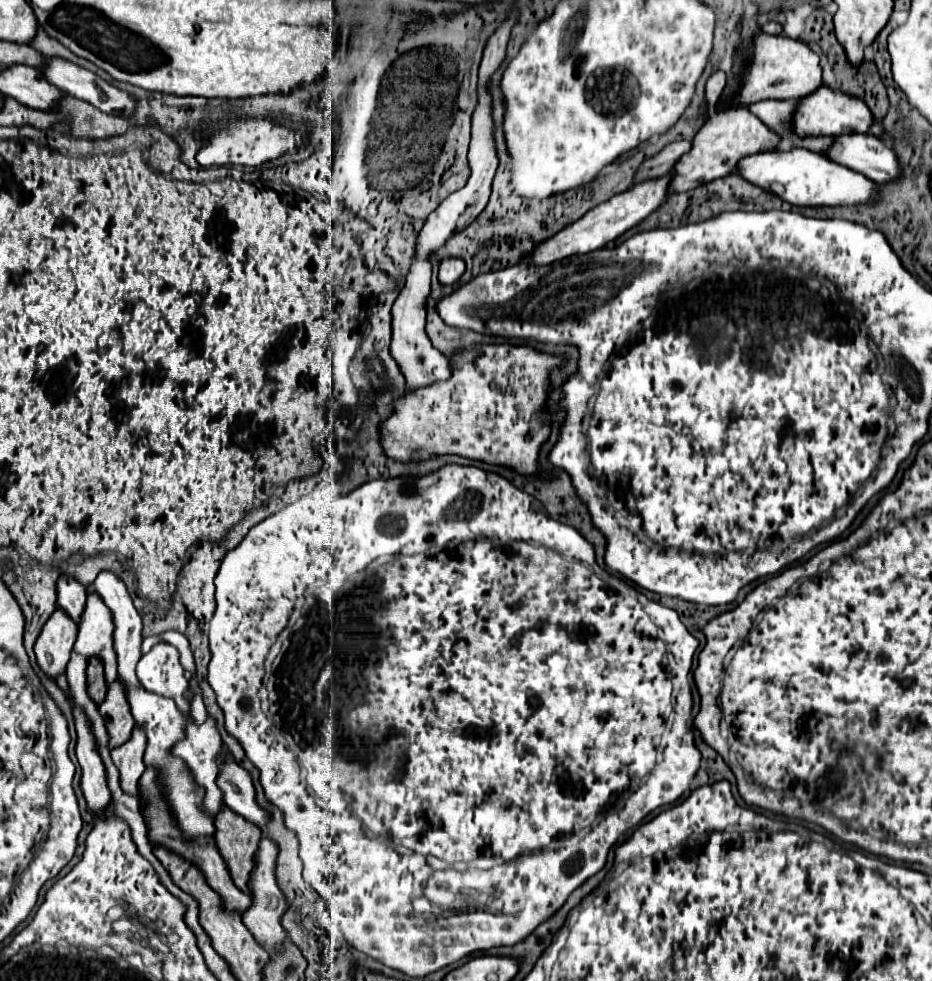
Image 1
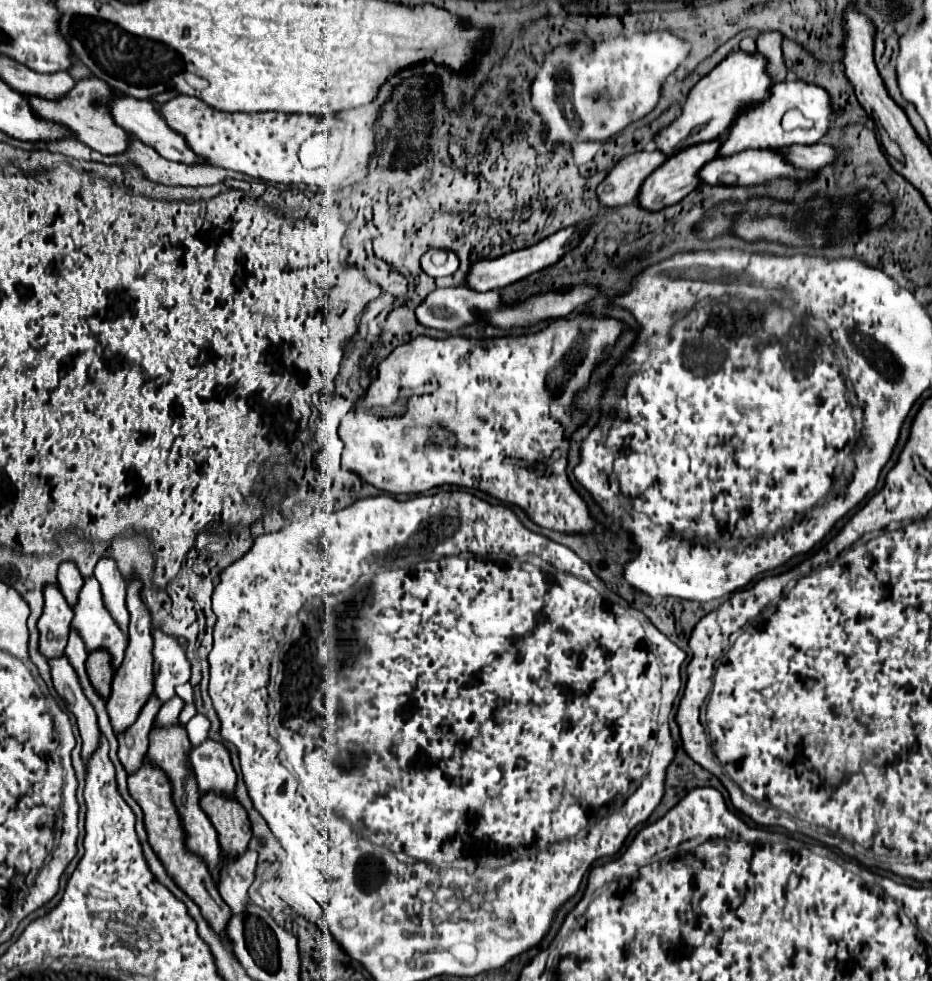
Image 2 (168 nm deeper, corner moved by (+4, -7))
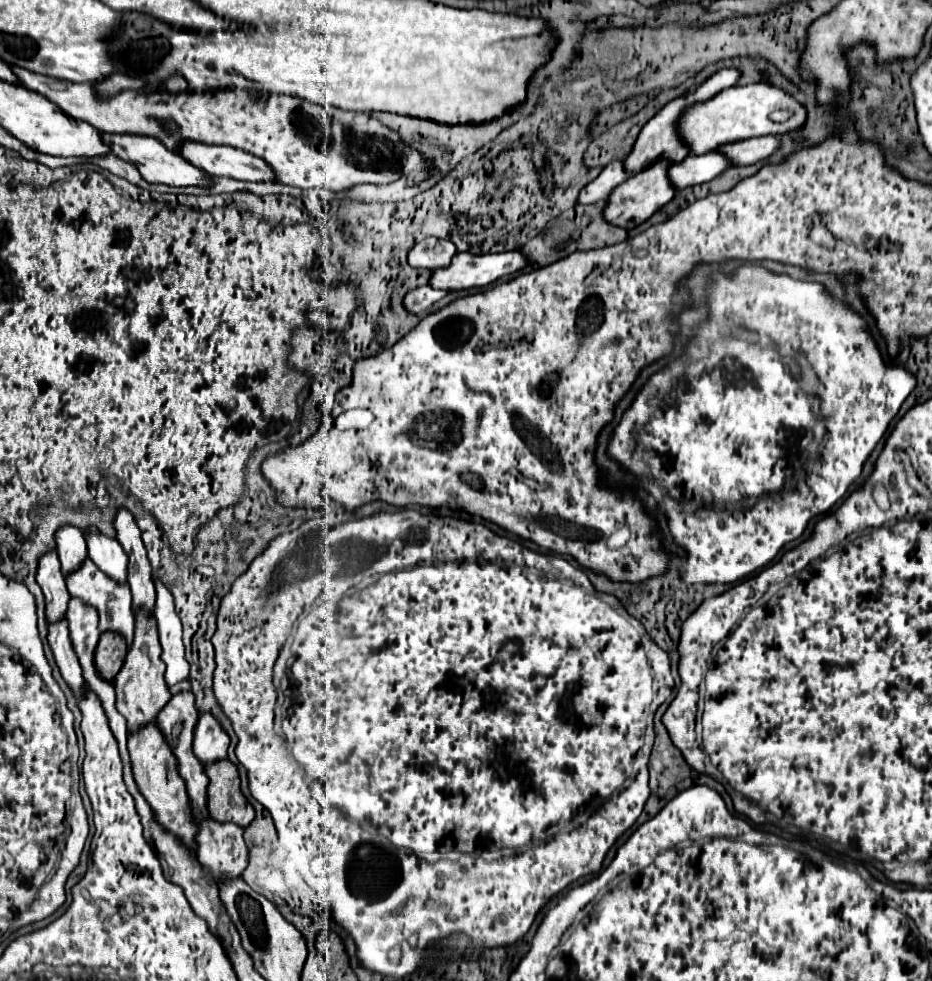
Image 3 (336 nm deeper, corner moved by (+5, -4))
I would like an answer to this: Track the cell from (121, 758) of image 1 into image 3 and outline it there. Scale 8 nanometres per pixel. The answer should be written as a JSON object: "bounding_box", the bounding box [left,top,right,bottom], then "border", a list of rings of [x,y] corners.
{"bounding_box":[115,619,171,733],"border":[[[135,619],[135,639],[125,657],[121,671],[115,677],[115,695],[117,695],[117,711],[127,719],[127,731],[135,733],[137,729],[155,721],[157,713],[171,699],[169,689],[163,679],[165,663],[161,663],[161,645],[157,639],[155,619]]]}

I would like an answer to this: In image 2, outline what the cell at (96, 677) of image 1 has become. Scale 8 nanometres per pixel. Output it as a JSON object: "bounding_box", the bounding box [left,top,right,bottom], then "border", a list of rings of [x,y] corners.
{"bounding_box":[86,650,114,698],"border":[[[92,650],[88,654],[86,660],[86,672],[90,676],[92,686],[96,688],[96,692],[102,698],[110,696],[110,686],[112,686],[112,678],[114,678],[114,666],[110,662],[110,654],[106,654],[106,650]]]}

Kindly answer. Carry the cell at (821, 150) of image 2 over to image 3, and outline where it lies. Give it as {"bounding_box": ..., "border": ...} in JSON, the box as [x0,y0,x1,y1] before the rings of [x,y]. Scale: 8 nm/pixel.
{"bounding_box":[721,135,781,165],"border":[[[767,135],[761,139],[747,139],[745,143],[733,143],[733,147],[721,147],[721,153],[727,153],[737,165],[753,165],[757,161],[769,159],[771,153],[779,151],[779,147],[781,139]]]}

